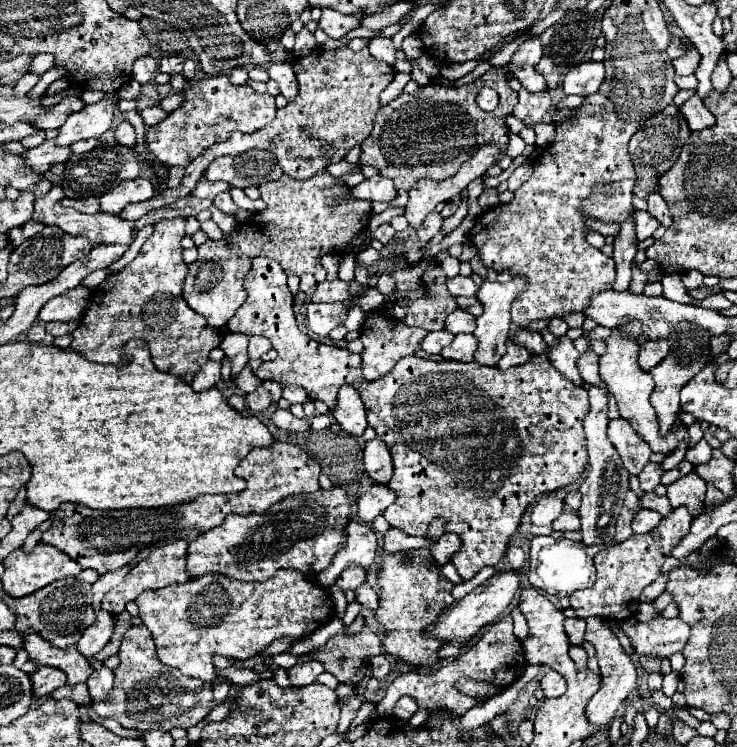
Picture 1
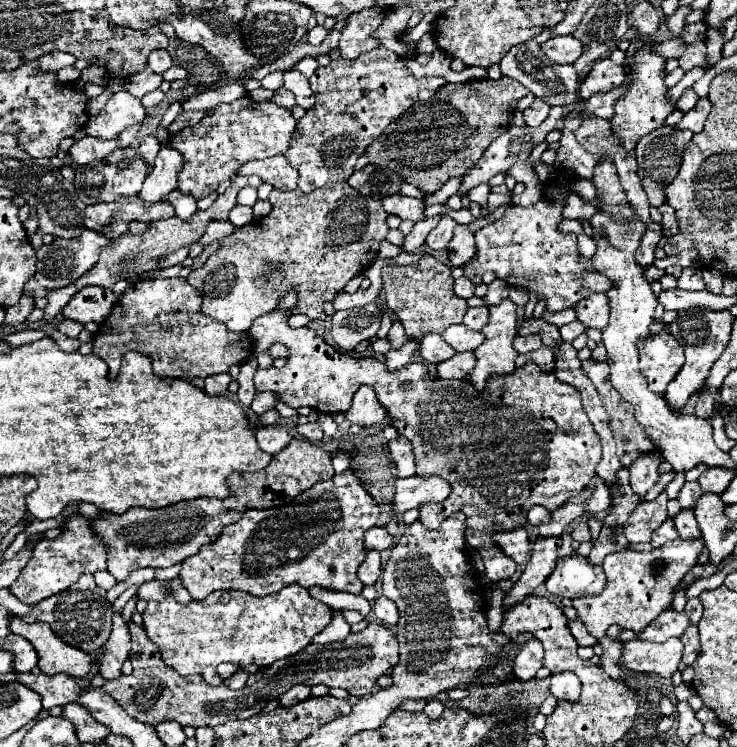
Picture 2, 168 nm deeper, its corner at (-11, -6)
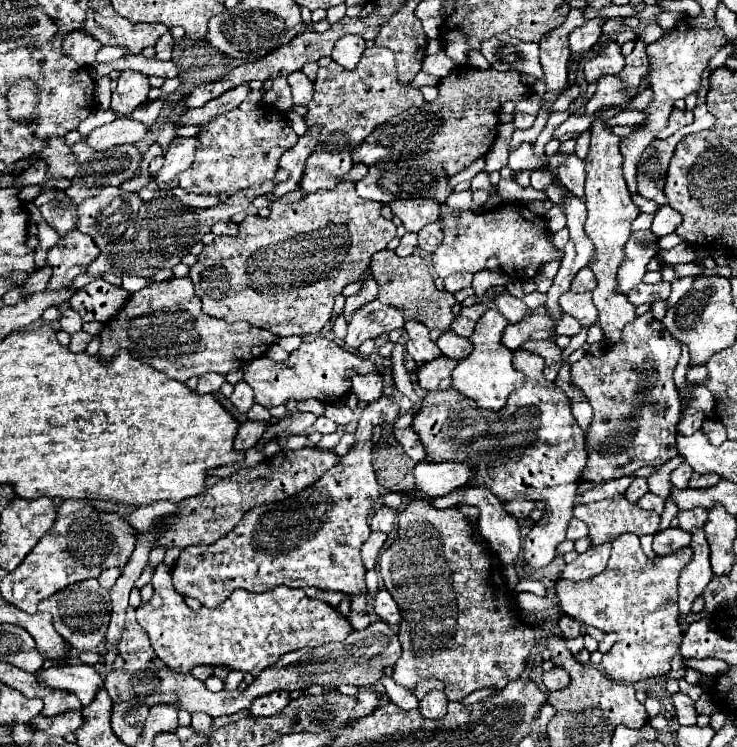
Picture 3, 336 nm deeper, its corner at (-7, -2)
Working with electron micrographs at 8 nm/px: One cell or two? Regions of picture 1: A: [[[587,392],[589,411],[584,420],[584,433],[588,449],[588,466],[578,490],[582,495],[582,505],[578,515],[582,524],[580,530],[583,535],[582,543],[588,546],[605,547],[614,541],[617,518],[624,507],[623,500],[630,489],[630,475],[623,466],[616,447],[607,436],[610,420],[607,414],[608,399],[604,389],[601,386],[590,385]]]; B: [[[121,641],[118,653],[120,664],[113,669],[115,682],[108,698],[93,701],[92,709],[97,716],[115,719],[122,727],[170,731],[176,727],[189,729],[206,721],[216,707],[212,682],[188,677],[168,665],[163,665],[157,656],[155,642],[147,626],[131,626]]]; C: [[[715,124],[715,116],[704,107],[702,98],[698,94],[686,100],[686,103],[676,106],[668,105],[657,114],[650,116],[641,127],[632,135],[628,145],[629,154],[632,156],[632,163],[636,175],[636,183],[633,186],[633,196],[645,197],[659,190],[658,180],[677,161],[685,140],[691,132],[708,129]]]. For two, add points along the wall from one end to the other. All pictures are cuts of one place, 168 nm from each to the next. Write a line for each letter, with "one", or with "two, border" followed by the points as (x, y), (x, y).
A: one
B: one
C: two, border (679, 106), (678, 111), (692, 131)

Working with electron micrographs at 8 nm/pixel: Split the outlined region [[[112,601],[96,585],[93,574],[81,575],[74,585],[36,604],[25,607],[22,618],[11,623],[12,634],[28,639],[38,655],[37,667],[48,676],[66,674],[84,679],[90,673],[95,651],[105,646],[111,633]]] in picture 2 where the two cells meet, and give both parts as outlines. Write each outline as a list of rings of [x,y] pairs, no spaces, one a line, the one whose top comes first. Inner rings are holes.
[[[85,574],[74,585],[57,595],[26,606],[21,619],[24,623],[46,622],[56,637],[64,643],[94,655],[98,648],[105,646],[111,633],[112,601],[109,600],[107,592],[96,585],[93,574]]]
[[[15,618],[11,623],[12,634],[28,639],[38,655],[37,667],[48,676],[66,674],[74,679],[84,679],[90,673],[94,655],[64,643],[43,621],[24,623]]]

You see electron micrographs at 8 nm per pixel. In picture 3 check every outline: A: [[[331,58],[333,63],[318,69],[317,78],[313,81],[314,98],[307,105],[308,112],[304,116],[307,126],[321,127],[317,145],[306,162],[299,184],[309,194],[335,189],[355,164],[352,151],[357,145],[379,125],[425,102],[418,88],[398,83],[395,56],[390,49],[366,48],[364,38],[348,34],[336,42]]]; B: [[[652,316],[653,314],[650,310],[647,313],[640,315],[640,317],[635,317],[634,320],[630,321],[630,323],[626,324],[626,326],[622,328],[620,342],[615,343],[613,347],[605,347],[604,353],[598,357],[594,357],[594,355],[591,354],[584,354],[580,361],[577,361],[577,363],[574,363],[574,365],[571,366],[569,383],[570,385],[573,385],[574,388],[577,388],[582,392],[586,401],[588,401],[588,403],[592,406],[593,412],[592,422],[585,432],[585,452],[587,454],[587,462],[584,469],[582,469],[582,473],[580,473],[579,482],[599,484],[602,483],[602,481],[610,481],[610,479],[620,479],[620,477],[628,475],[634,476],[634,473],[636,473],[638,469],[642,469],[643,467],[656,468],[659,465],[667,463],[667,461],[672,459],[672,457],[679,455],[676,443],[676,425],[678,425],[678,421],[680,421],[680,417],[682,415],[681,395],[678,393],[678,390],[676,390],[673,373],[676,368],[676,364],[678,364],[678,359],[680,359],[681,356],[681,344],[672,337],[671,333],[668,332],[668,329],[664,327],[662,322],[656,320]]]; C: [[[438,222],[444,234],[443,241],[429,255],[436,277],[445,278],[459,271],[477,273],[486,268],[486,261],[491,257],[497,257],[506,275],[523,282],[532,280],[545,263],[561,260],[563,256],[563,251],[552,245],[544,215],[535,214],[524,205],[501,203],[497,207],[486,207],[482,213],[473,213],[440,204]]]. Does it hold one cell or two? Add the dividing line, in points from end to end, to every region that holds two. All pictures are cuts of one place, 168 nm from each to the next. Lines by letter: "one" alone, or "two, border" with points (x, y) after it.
A: two, border (367, 48), (356, 66), (352, 69), (345, 68), (335, 61), (333, 62)
B: one
C: one

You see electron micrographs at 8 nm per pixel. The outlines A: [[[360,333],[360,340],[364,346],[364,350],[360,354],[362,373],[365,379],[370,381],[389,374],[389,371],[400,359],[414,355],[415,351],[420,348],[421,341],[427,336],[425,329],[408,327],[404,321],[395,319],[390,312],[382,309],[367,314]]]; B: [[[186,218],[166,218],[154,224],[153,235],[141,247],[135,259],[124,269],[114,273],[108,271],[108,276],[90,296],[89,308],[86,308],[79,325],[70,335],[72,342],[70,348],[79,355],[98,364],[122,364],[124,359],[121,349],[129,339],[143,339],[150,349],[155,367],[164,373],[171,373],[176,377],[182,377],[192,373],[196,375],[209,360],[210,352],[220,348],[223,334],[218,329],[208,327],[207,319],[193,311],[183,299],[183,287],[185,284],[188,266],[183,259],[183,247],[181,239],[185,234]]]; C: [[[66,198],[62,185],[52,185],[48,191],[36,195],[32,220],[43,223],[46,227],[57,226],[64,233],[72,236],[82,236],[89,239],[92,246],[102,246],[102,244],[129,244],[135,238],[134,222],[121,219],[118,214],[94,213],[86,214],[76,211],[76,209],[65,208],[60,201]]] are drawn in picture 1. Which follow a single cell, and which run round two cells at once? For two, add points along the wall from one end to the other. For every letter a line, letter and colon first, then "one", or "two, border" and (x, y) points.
A: one
B: one
C: one

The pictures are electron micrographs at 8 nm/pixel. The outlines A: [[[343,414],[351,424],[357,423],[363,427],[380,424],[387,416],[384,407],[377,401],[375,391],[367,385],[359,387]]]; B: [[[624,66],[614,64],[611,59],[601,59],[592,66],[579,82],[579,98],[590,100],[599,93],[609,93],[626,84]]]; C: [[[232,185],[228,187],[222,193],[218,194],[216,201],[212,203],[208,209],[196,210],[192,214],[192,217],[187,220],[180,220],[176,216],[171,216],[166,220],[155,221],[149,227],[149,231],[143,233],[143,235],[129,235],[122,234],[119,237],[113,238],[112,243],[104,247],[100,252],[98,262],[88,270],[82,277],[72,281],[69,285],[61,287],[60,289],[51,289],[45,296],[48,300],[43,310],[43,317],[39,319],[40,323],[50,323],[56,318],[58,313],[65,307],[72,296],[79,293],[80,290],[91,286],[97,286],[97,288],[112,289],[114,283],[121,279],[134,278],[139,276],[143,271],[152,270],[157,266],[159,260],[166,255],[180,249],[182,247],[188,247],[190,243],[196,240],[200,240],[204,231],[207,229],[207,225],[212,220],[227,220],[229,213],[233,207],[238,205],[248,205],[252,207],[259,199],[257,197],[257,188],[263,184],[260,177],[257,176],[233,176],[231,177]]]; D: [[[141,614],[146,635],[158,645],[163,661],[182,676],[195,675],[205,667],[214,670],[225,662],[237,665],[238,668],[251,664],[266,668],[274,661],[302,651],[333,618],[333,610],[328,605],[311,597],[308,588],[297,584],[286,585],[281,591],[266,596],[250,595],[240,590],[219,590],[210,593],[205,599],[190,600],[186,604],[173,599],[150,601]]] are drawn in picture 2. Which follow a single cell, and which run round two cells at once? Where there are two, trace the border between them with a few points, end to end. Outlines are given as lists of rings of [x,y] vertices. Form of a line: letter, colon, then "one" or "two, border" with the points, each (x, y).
A: one
B: one
C: two, border (256, 188), (250, 185), (244, 186), (235, 196), (237, 203)
D: one

